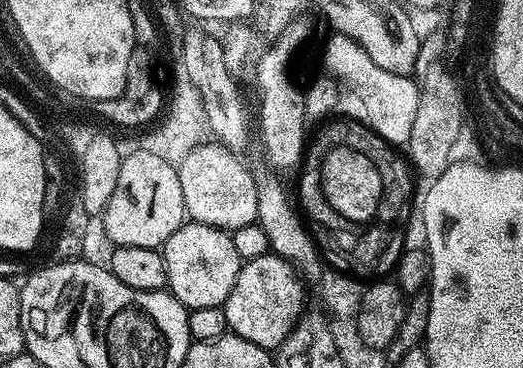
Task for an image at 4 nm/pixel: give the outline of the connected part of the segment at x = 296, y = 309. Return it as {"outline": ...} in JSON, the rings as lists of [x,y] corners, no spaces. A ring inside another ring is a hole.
{"outline":[[[268,253],[246,260],[237,273],[237,281],[222,309],[228,328],[234,334],[268,349],[278,349],[305,314],[300,272],[280,255]],[[300,279],[300,280],[299,280]]]}

